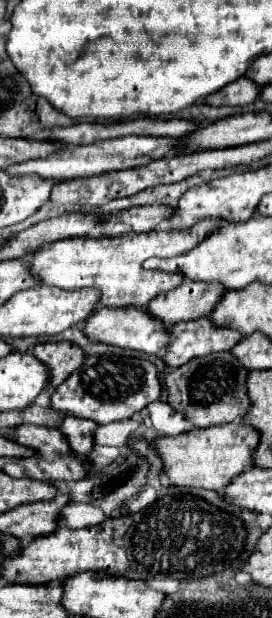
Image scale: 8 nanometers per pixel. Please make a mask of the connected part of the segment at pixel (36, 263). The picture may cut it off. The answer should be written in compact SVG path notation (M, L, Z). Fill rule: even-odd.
M209 217L209 219L199 219L189 229L155 229L149 233L127 233L127 235L117 235L117 237L101 235L101 237L83 237L83 239L63 239L63 243L53 243L51 247L47 247L47 251L39 251L39 255L35 255L35 259L31 261L31 271L33 271L33 275L39 275L41 283L45 283L45 285L55 285L55 287L63 287L63 289L99 287L103 291L101 303L107 307L129 307L129 305L145 307L159 293L165 293L165 291L171 291L173 287L179 287L183 283L183 275L171 273L171 271L145 269L143 261L149 257L169 259L169 257L187 253L195 245L199 245L201 241L211 237L215 231L219 231L225 223L227 223L225 219Z

